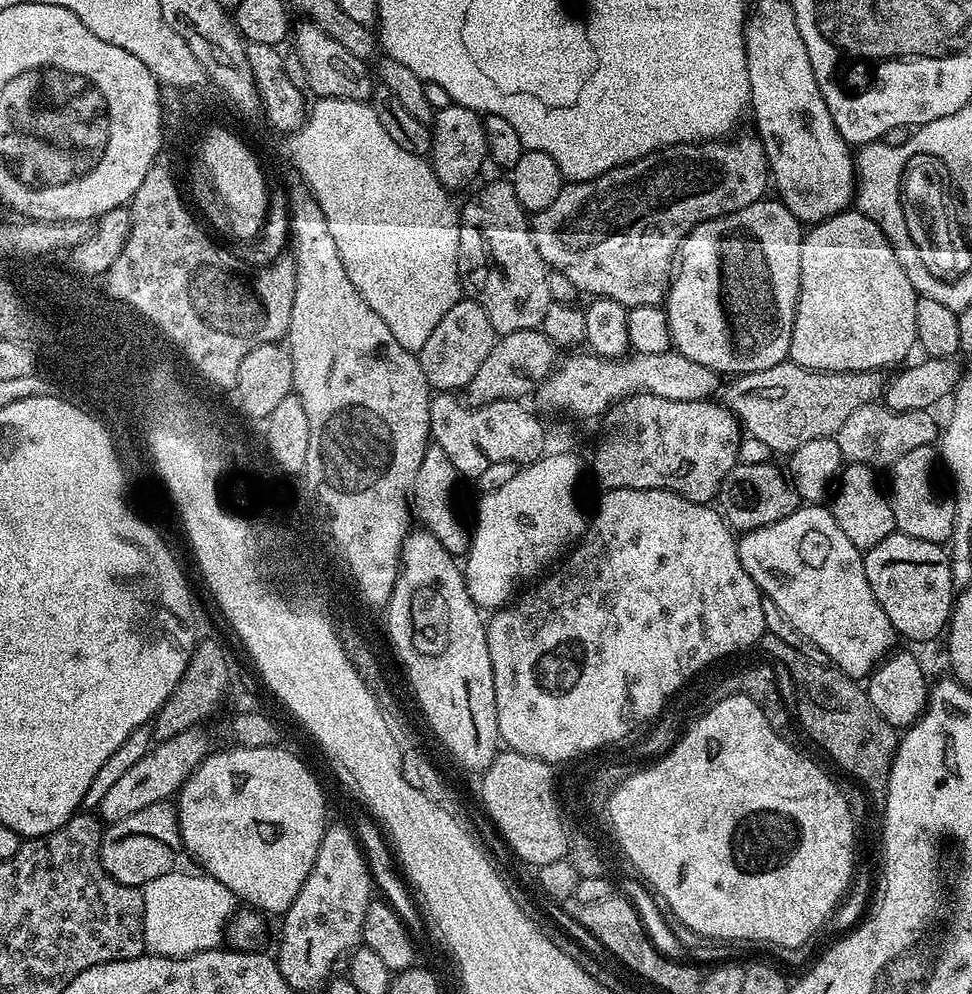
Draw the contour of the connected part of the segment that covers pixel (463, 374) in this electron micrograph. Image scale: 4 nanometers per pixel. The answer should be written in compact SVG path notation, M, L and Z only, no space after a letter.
M462 298L430 330L430 338L426 338L426 346L419 350L422 374L426 374L428 387L432 390L464 390L467 389L470 378L478 374L478 366L486 359L486 354L498 339L494 326L490 326L490 318L486 318L486 310L478 306L478 302Z

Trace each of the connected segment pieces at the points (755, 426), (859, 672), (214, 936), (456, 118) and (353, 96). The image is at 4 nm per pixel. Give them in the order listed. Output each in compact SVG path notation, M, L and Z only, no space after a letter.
M791 362L770 366L770 370L746 372L733 380L729 388L727 385L723 389L724 407L736 415L748 436L766 442L774 454L790 454L798 446L814 442L814 438L835 437L854 410L877 403L886 387L885 373L880 370L815 372Z
M816 502L809 503L807 506L800 507L794 514L790 514L770 526L762 526L753 532L743 533L738 540L740 561L746 574L750 574L750 578L754 578L754 582L760 587L761 593L767 600L774 602L774 606L778 606L778 610L782 610L782 614L788 619L790 626L797 628L805 638L814 642L814 646L821 648L835 667L852 677L853 680L860 682L871 676L873 668L897 647L895 644L898 643L898 637L890 618L886 618L886 610L882 610L882 606L878 606L878 598L874 598L874 590L870 590L870 582L866 582L866 570L861 549L856 548L854 542L850 542L850 538L846 538L846 534L842 534L842 530L838 530L838 522L834 522L831 511L827 507L820 507L824 506Z
M174 870L170 874L162 874L162 878L154 878L150 883L143 885L144 893L144 942L149 953L157 956L193 956L196 952L205 952L211 948L221 947L222 941L226 936L226 929L229 921L238 908L238 901L230 890L226 890L226 886L222 886L222 882L218 882L213 876L207 874L199 874L195 876L192 872L180 872Z
M464 102L447 104L445 108L441 108L435 113L434 119L430 125L430 131L432 133L430 167L439 184L449 190L457 190L456 188L466 187L472 179L475 181L480 175L482 162L489 159L488 135L484 133L484 121L481 113L470 110L467 103Z
M304 22L300 29L295 29L294 51L302 58L302 66L306 66L307 91L313 92L313 97L342 98L343 100L371 101L374 87L374 76L368 73L369 65L358 59L342 42L338 42L326 30L322 30L311 22Z

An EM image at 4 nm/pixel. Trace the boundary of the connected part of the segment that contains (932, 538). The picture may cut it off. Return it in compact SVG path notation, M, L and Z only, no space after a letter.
M932 444L918 446L918 450L910 450L910 454L902 454L902 458L894 461L890 466L890 472L892 472L890 499L896 531L904 532L910 538L922 538L926 542L939 545L951 541L956 502L946 483L937 449Z

